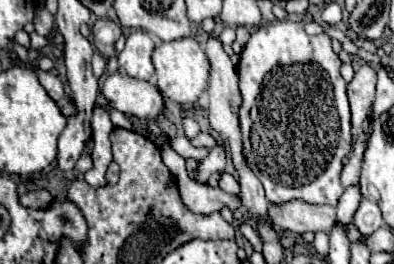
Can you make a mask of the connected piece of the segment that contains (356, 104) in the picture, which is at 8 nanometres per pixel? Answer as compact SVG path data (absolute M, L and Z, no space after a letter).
M368 64L360 66L360 70L354 74L352 82L348 82L346 92L348 92L350 110L352 110L352 138L356 140L362 132L362 124L374 102L376 72Z

